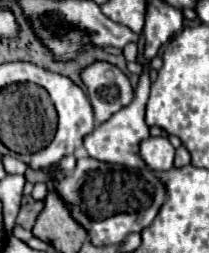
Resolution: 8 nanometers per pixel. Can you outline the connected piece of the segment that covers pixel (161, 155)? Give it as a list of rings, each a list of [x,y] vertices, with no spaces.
[[[148,137],[140,145],[140,153],[150,169],[168,171],[174,167],[176,149],[170,145],[170,141],[166,137]]]

